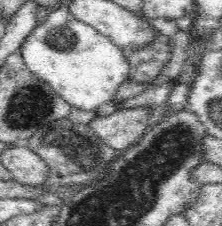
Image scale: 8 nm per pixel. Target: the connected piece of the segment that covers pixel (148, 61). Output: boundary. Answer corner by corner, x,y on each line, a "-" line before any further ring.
159,33
157,41
141,51
123,49
123,53
129,60
129,79
133,78
140,82
151,82
159,75
163,66
172,65
173,52
169,53
168,39

